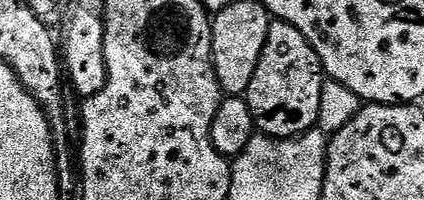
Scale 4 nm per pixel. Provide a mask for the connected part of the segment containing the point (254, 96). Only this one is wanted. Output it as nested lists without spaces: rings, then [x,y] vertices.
[[[272,20],[257,71],[245,94],[258,128],[276,139],[302,135],[314,130],[321,121],[325,75],[319,53],[311,46],[306,35],[300,26],[292,25],[289,21]]]

